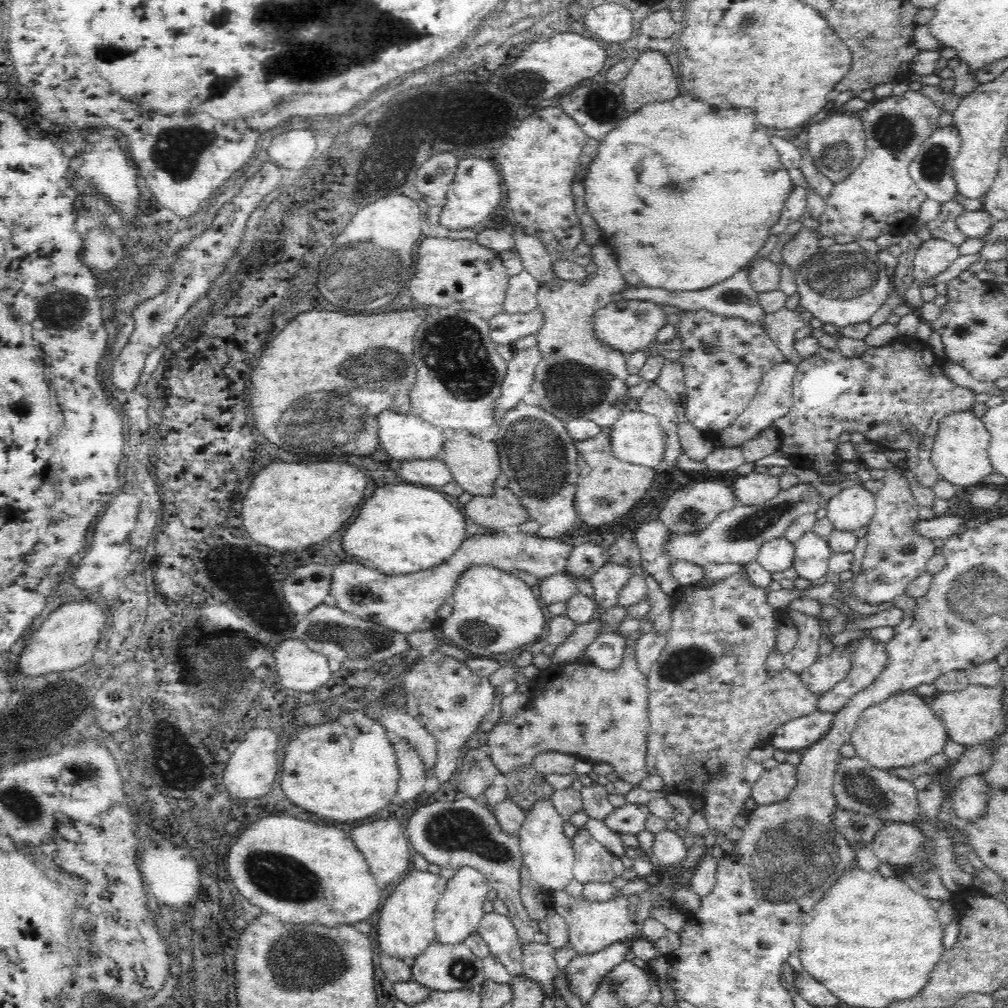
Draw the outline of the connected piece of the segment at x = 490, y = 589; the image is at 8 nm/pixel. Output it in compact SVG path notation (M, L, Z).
M470 565L458 579L455 584L454 594L451 599L454 600L454 610L452 615L440 624L443 636L452 640L454 644L462 646L467 654L478 657L494 657L496 654L504 654L517 648L527 648L536 640L542 638L544 630L544 614L540 600L534 596L534 592L523 580L520 580L516 574L508 571L502 571L494 565Z

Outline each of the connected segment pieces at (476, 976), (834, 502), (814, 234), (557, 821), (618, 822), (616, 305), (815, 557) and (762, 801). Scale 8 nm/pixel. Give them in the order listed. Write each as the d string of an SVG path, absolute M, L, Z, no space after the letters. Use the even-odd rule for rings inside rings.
M435 942L422 956L418 956L415 960L416 962L411 968L411 980L424 985L431 992L479 990L487 980L483 959L476 957L472 950L463 943L438 944Z
M850 486L836 494L827 507L828 522L838 531L868 527L877 508L875 495L863 486Z
M802 227L792 240L789 240L782 248L782 260L794 270L810 257L821 251L818 246L821 234L819 231L812 231L807 227Z
M542 798L534 802L528 810L526 818L519 830L519 845L523 854L524 869L542 887L553 891L564 890L573 879L573 864L575 863L572 839L564 833L566 821L556 810L550 798Z
M630 804L616 807L603 821L610 830L622 837L637 836L645 830L645 820L650 816L647 804Z
M613 300L594 313L593 327L596 338L601 340L602 344L615 348L627 356L637 350L648 348L652 342L656 341L658 331L668 323L667 314L664 313L662 307L664 305L656 304L650 300Z
M814 531L806 532L794 543L792 567L800 578L818 580L829 575L829 558L833 553L827 540Z
M787 762L778 763L771 770L764 770L754 783L751 797L756 804L765 806L784 800L797 785L797 766Z

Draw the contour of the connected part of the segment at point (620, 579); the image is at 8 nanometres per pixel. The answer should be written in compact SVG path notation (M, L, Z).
M609 560L598 568L594 576L590 578L594 585L597 608L606 611L619 605L622 587L634 573L638 573L637 568L626 568Z

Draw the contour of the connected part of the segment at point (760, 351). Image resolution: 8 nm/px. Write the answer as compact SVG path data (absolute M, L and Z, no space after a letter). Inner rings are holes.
M706 309L684 311L679 318L678 332L678 337L681 339L679 361L685 372L684 383L686 383L687 392L686 418L694 427L712 439L730 426L735 418L748 408L764 372L784 362L785 356L762 326L742 318L719 315Z

